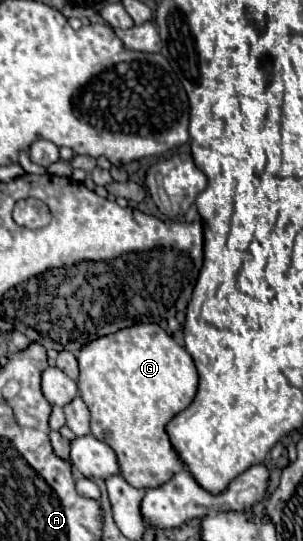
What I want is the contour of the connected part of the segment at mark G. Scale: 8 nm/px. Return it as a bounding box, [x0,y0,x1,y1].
[77,323,197,489]

